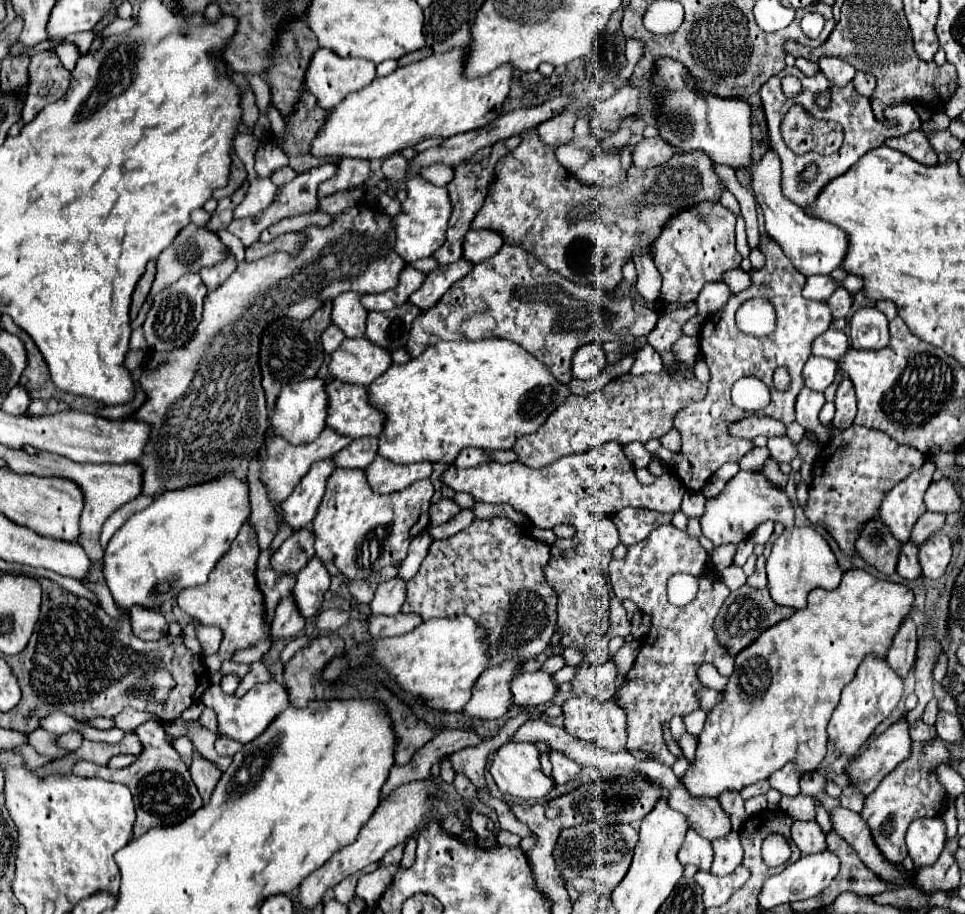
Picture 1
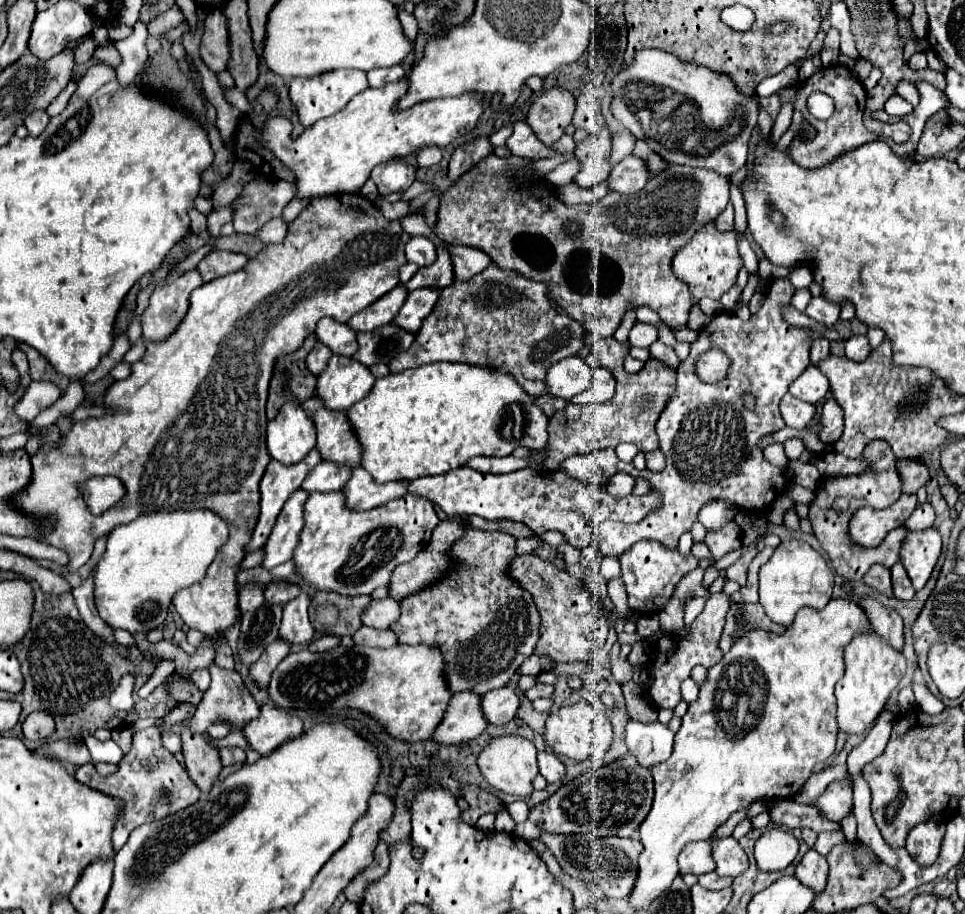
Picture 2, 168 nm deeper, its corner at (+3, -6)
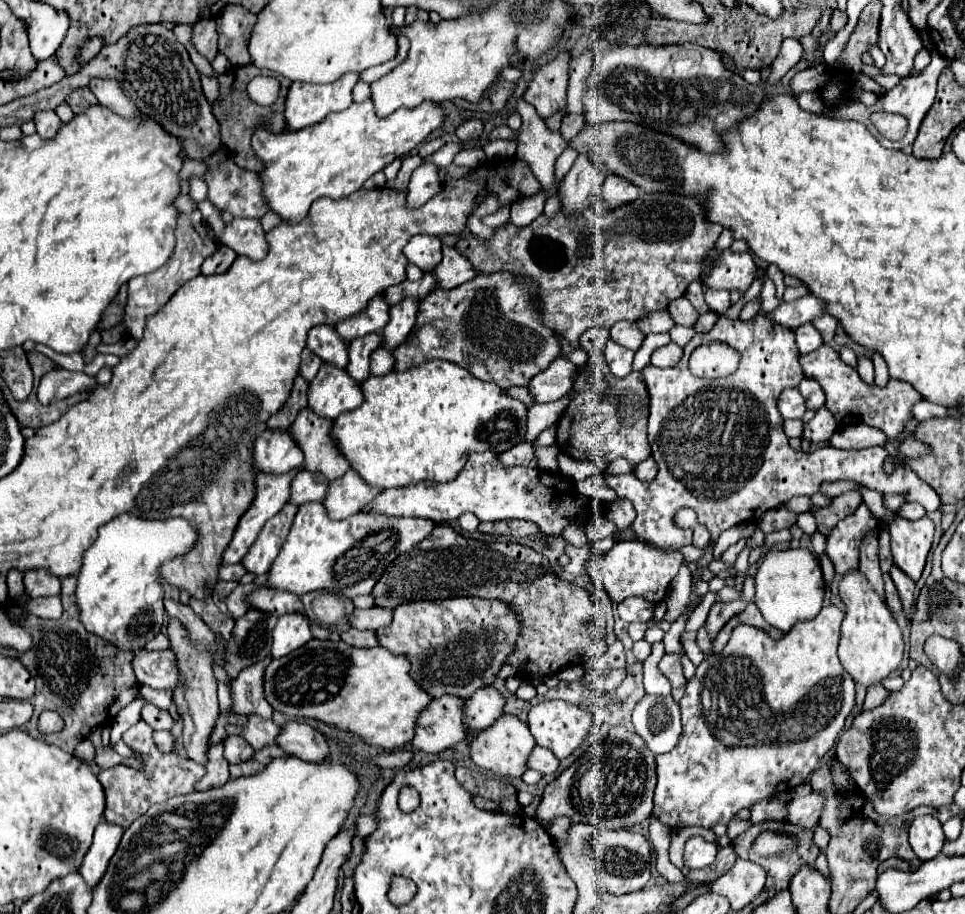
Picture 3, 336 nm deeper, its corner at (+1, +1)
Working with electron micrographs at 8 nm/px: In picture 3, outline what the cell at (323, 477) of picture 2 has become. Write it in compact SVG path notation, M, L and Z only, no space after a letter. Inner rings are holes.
M298 471L298 475L290 483L290 499L288 503L300 507L304 503L322 501L322 495L326 495L328 483L322 483L318 475L310 475L310 471Z

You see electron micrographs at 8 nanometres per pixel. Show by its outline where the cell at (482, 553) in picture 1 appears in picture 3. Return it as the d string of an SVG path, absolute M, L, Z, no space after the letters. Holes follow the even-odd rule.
M442 599L442 601L420 601L420 603L404 603L394 609L394 619L390 627L382 627L376 631L378 645L388 649L394 655L404 655L410 661L410 677L432 697L454 695L460 699L468 699L480 687L492 685L496 673L506 661L506 655L514 649L514 641L522 629L514 611L510 611L502 601L488 599Z

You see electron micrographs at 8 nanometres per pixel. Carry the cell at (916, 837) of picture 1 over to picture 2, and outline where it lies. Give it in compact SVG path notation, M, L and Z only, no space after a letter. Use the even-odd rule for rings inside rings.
M924 822L920 826L914 826L914 830L908 834L906 850L920 866L930 866L940 854L940 842L944 838L944 832L946 826L938 822Z

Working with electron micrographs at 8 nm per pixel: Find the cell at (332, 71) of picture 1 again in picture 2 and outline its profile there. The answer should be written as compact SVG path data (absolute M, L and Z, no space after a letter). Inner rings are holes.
M342 68L342 70L330 70L326 74L316 74L316 76L310 76L310 78L302 78L302 76L292 78L290 80L290 98L292 98L292 102L294 102L296 110L298 110L300 122L308 128L316 120L340 112L348 104L348 100L352 96L356 96L358 92L362 92L366 88L368 88L366 72Z

